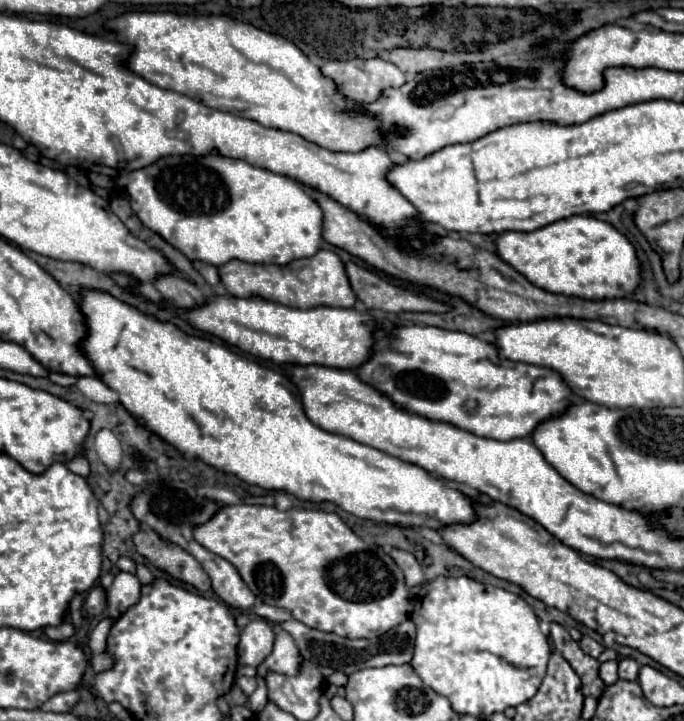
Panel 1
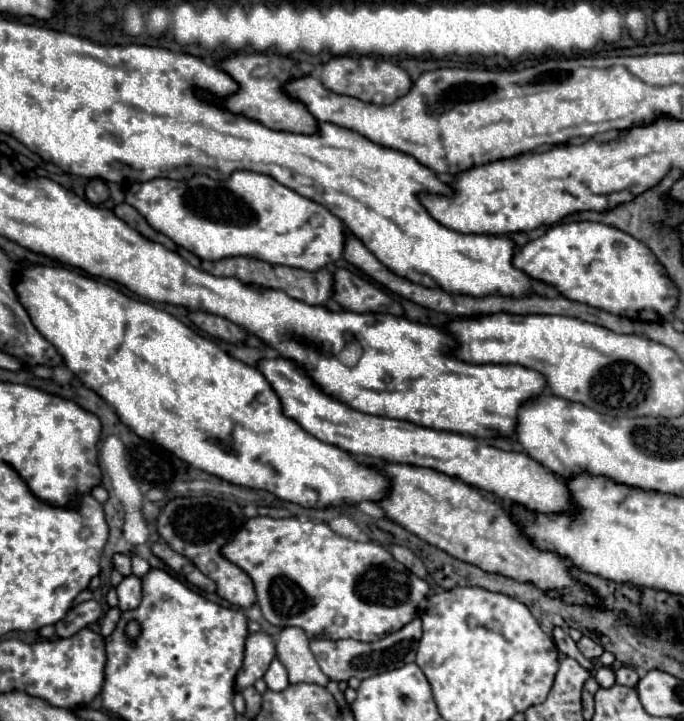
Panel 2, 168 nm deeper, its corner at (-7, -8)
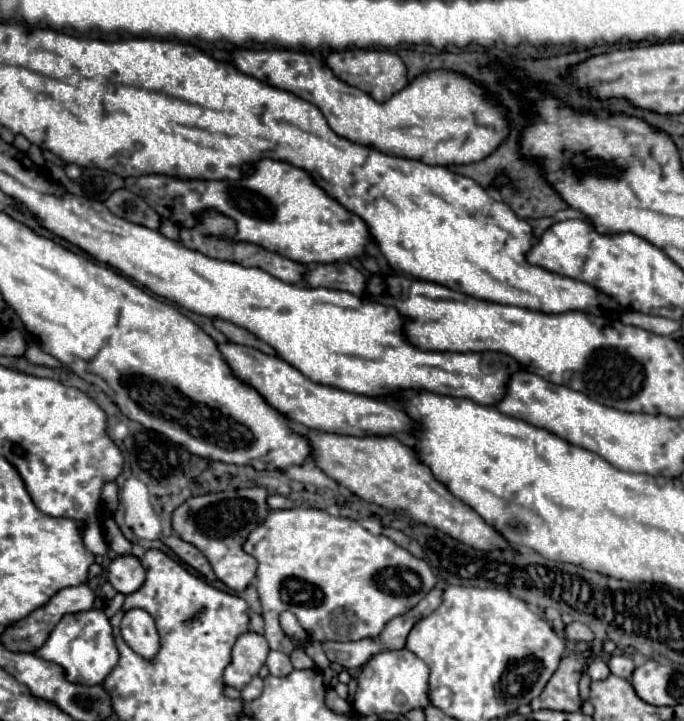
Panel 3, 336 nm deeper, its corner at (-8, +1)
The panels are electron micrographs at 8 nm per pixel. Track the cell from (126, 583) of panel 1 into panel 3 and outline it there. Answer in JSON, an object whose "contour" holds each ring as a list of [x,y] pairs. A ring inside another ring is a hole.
{"contour":[[[120,555],[108,567],[108,581],[124,595],[134,593],[144,583],[144,567],[134,555]]]}

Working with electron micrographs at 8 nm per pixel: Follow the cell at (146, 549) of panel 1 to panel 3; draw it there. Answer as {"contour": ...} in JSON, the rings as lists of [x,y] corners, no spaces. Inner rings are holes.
{"contour":[[[170,535],[170,537],[166,539],[166,545],[168,545],[184,563],[188,563],[188,565],[190,565],[192,569],[196,569],[200,575],[204,575],[208,581],[214,581],[214,579],[216,579],[216,575],[214,575],[214,571],[212,571],[212,567],[210,567],[210,563],[208,563],[208,559],[202,555],[200,549],[196,549],[194,545],[182,541],[178,535]]]}

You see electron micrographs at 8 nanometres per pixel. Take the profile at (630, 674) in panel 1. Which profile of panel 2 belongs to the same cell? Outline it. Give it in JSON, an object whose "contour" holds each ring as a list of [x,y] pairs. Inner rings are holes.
{"contour":[[[621,666],[615,674],[617,674],[617,684],[621,686],[637,686],[639,682],[639,674],[631,666]]]}

